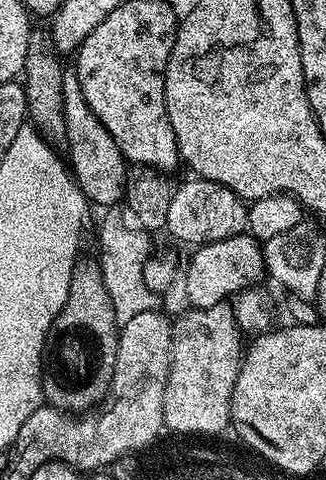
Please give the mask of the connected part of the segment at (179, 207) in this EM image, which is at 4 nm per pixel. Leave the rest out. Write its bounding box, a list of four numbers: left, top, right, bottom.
[165,178,249,246]

